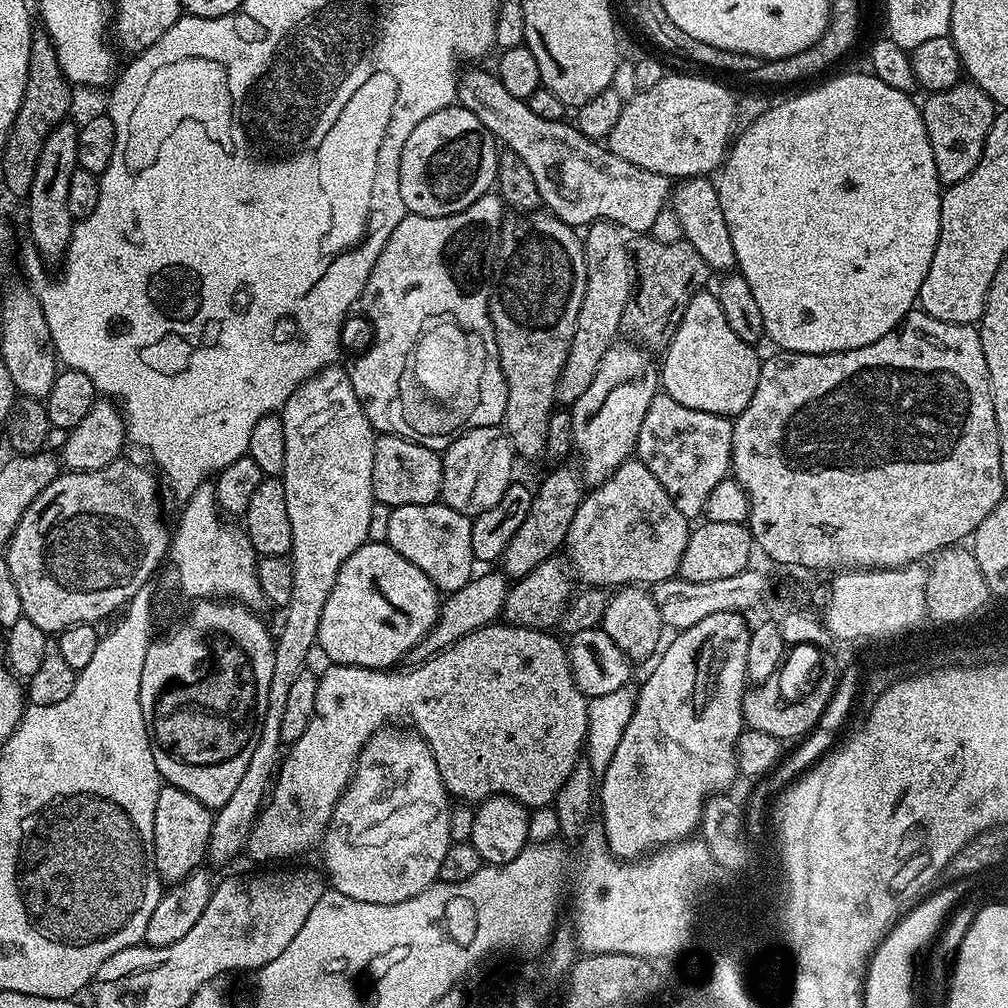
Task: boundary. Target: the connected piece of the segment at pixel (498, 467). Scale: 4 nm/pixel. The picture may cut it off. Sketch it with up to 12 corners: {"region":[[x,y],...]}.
{"region":[[496,426],[469,427],[442,452],[440,500],[475,518],[513,483]]}

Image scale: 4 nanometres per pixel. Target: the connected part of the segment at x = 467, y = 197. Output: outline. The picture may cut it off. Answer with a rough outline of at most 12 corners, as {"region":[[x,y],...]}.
{"region":[[470,110],[414,126],[398,186],[449,216],[497,183],[496,137]]}

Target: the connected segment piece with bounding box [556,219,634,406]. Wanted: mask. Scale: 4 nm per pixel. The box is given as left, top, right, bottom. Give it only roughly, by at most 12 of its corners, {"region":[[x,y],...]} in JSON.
{"region":[[583,233],[586,294],[557,401],[594,382],[634,291],[625,233]]}

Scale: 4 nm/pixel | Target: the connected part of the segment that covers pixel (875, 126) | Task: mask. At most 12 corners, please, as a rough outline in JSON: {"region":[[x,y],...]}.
{"region":[[865,72],[773,103],[718,172],[785,352],[919,301],[942,185]]}

